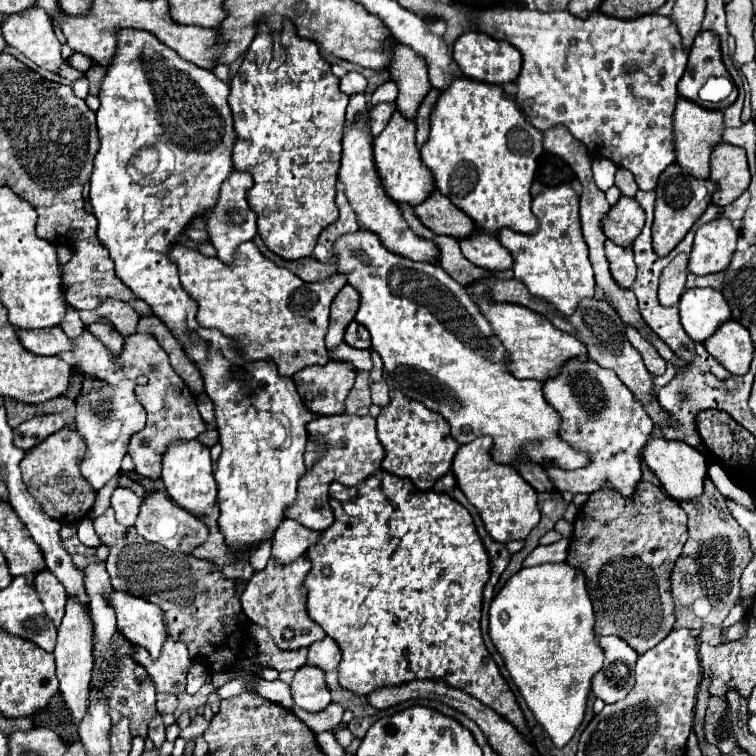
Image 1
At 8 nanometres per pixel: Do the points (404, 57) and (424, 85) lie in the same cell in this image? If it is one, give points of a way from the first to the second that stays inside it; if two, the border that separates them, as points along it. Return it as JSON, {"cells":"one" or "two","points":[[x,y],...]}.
{"cells":"one","points":[[407,76]]}

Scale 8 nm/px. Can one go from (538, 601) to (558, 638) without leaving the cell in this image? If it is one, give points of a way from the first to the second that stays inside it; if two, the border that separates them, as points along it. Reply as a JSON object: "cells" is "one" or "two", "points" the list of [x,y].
{"cells":"one","points":[[533,614],[552,635]]}

